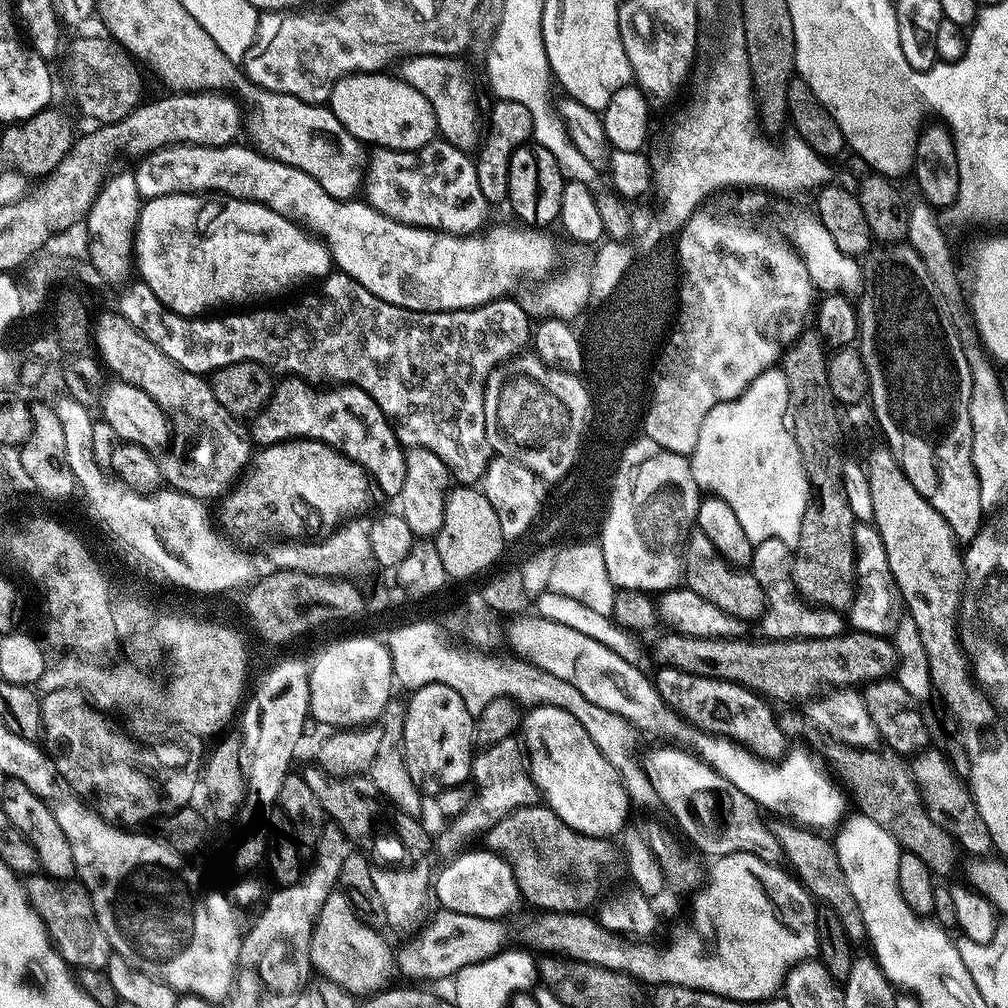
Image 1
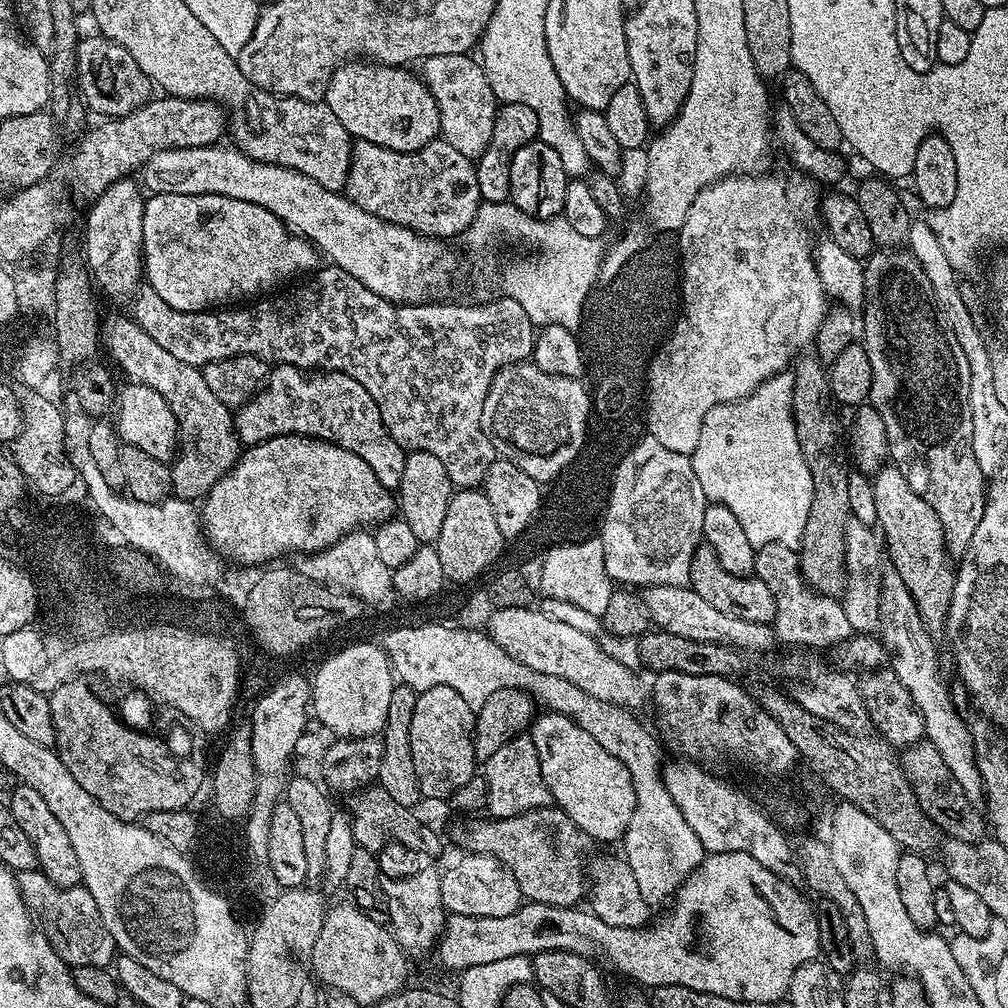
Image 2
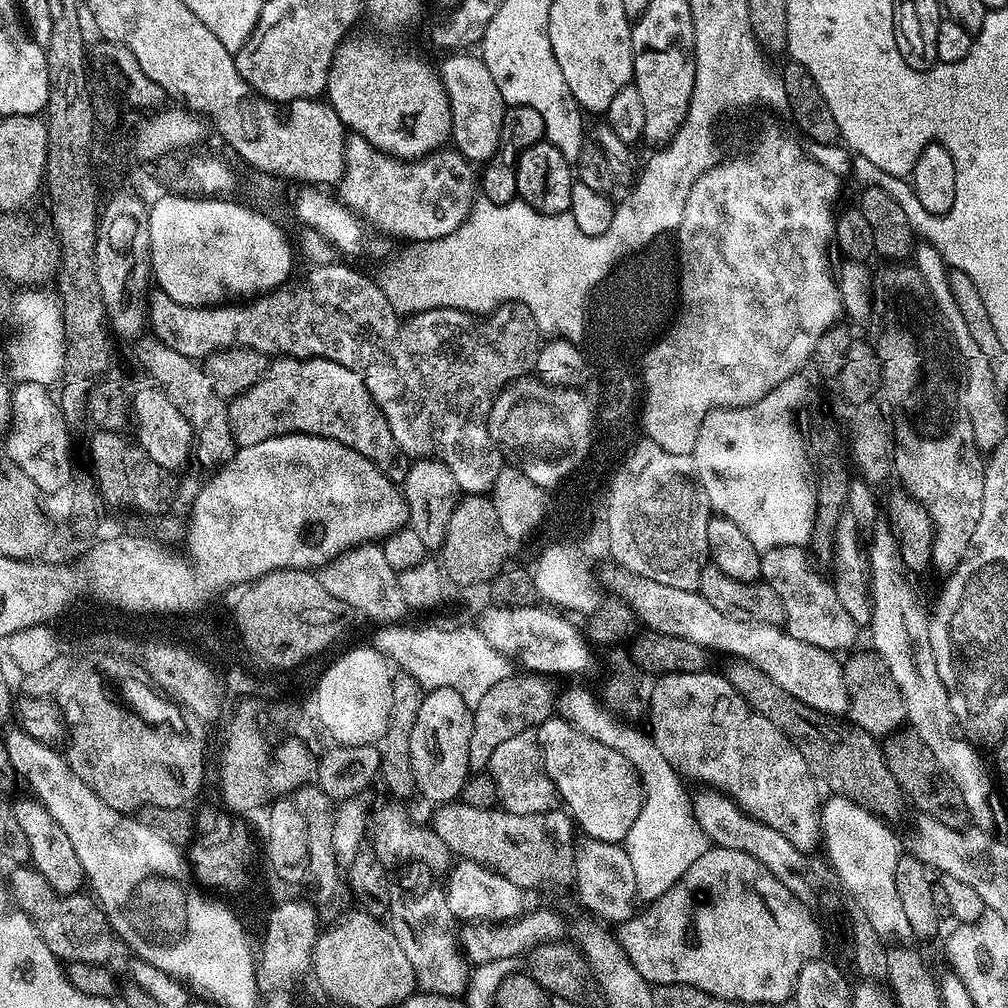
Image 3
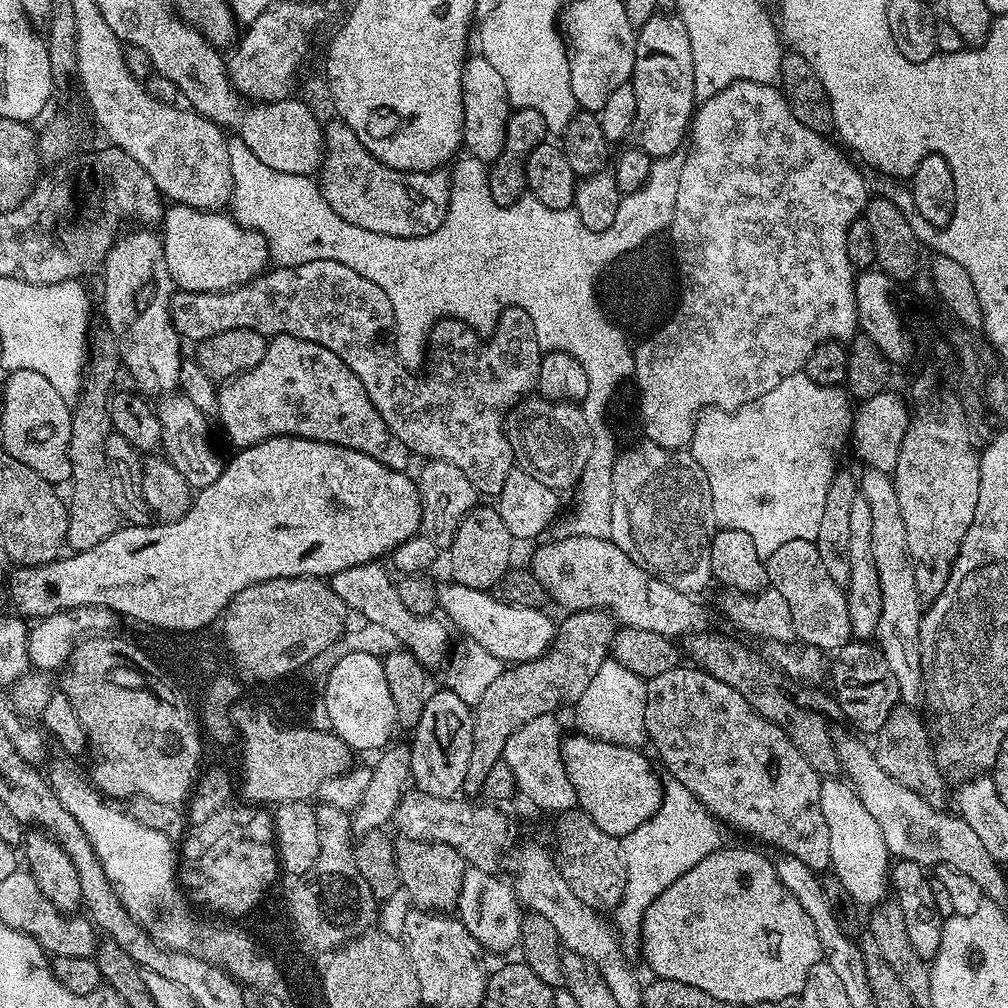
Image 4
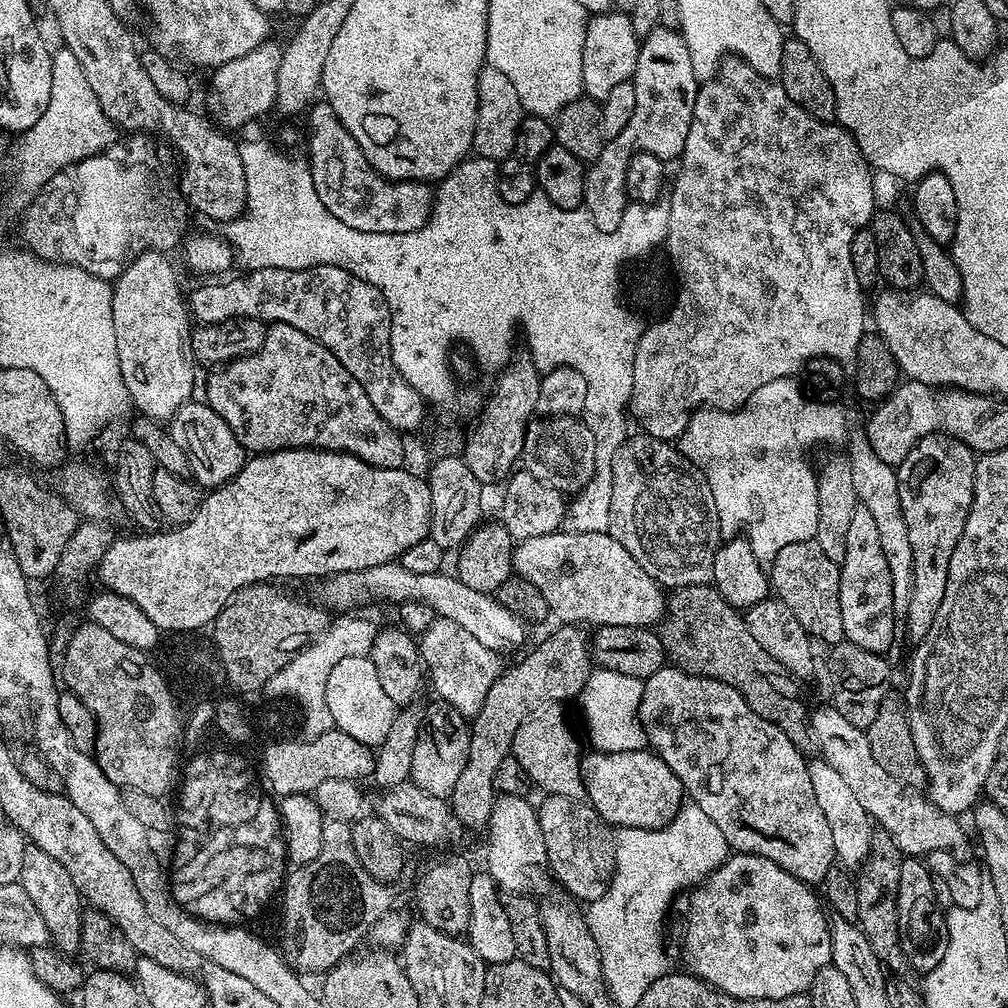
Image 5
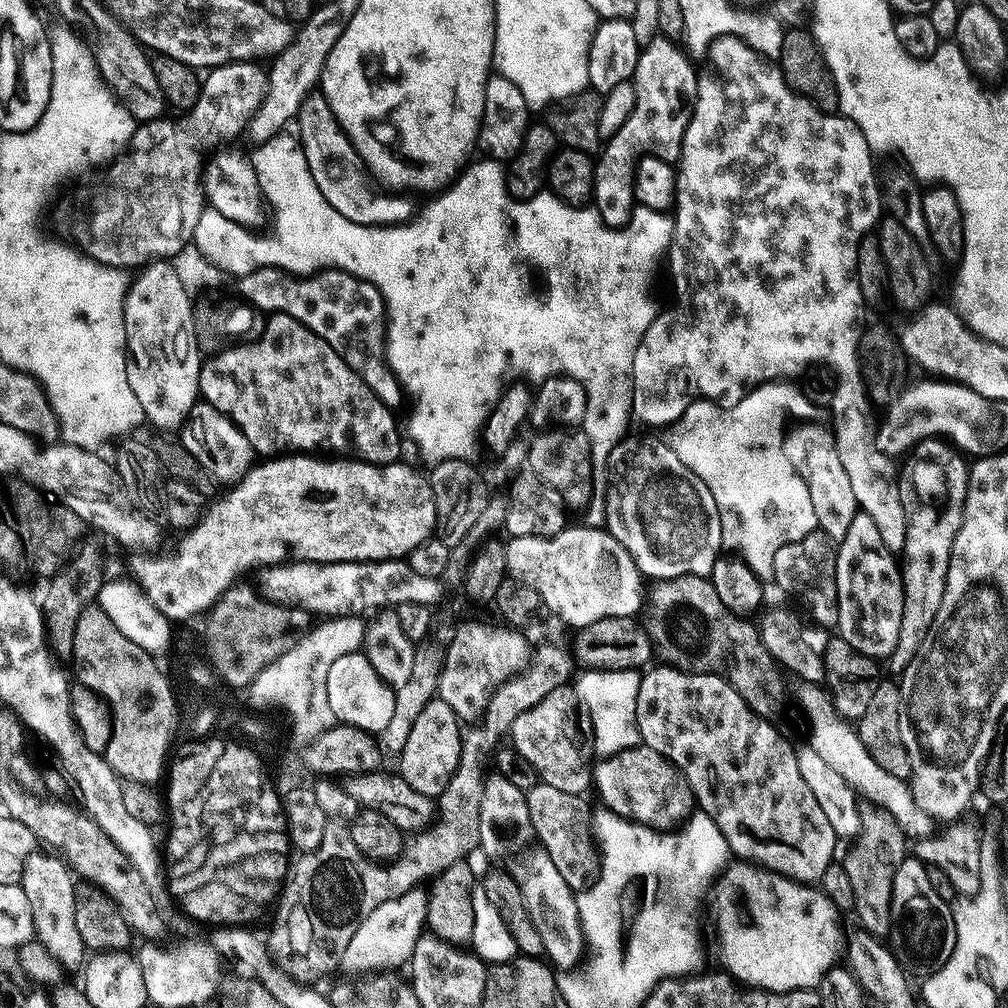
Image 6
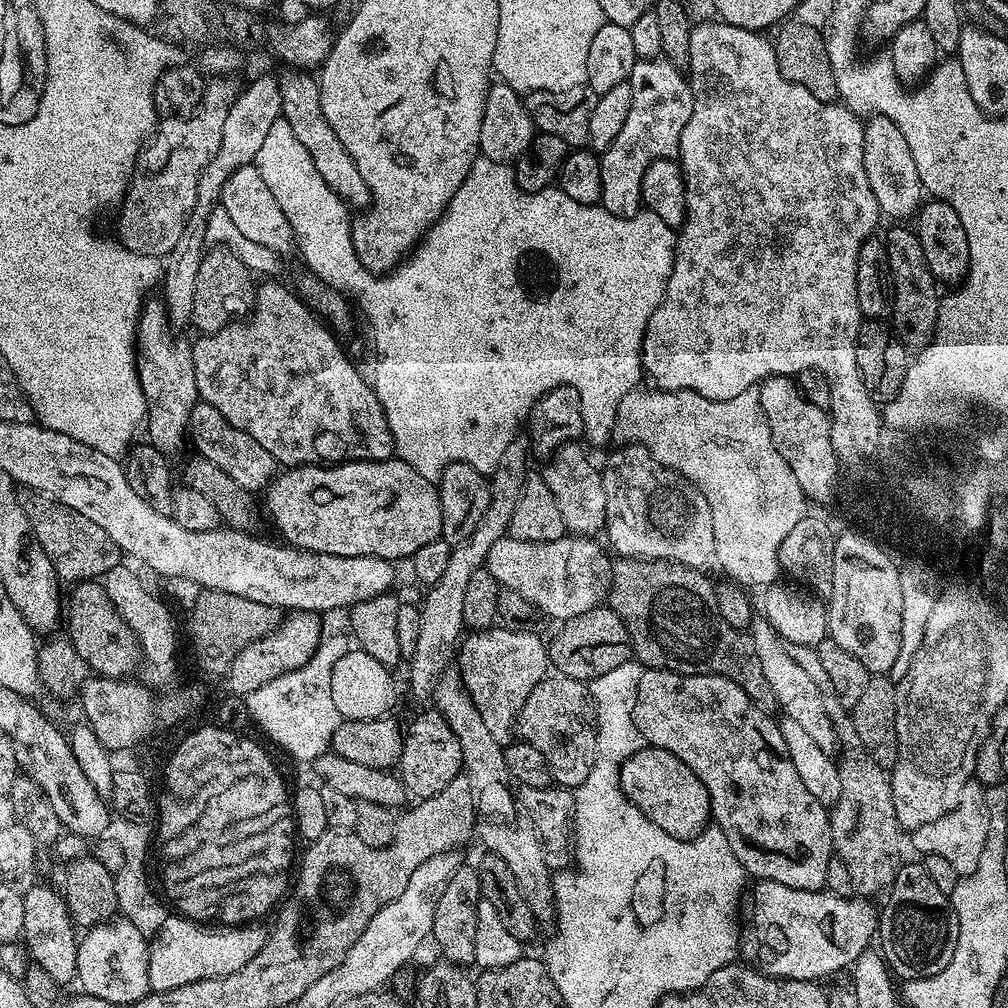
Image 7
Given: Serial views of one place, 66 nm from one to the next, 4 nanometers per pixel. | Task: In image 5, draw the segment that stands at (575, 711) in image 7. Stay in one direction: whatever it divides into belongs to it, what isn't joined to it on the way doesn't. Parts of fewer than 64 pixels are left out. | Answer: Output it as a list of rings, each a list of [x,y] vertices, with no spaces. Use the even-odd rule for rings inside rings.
[[[548,706],[529,716],[514,734],[511,755],[520,763],[525,777],[529,781],[532,779],[541,788],[541,793],[580,798],[585,795],[580,740],[576,737],[575,730],[568,725],[568,720],[560,708],[563,707]]]

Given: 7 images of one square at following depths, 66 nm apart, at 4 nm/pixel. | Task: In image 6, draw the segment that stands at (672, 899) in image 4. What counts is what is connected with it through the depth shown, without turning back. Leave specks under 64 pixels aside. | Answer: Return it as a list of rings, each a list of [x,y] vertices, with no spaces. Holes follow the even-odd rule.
[[[732,862],[729,863],[728,867],[724,870],[722,877],[719,879],[718,885],[715,887],[714,896],[716,892],[716,932],[720,935],[720,956],[724,959],[723,967],[726,969],[729,976],[732,977],[733,980],[739,982],[741,985],[750,987],[750,988],[762,988],[766,992],[793,992],[794,990],[802,990],[803,988],[812,990],[819,985],[819,982],[822,977],[824,977],[827,972],[829,972],[832,968],[837,967],[839,958],[841,959],[842,953],[846,948],[846,939],[844,940],[844,932],[840,929],[840,919],[842,919],[842,913],[839,908],[834,906],[834,902],[830,902],[830,898],[825,896],[823,892],[820,891],[819,887],[809,886],[807,884],[801,884],[798,880],[791,880],[788,876],[780,876],[776,872],[770,872],[767,868],[759,867],[755,864],[749,864],[747,862]]]

